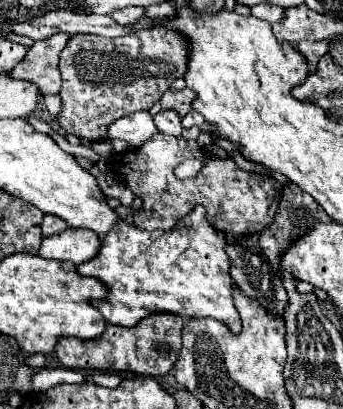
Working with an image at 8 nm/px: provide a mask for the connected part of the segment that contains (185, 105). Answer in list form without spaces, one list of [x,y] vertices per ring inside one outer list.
[[[169,89],[163,97],[161,97],[161,107],[163,109],[173,109],[179,113],[179,117],[183,119],[189,111],[191,111],[191,103],[195,99],[195,91],[191,89],[183,89],[183,91],[173,91]]]

